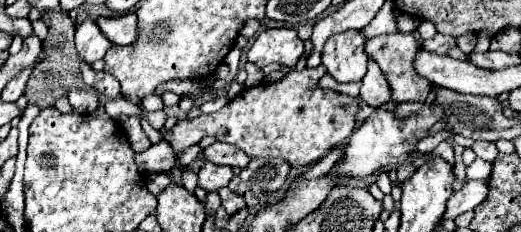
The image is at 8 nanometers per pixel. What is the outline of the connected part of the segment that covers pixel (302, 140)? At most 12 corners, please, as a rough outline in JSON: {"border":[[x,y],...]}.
{"border":[[288,71],[212,115],[160,133],[204,135],[304,167],[342,145],[358,101]]}

